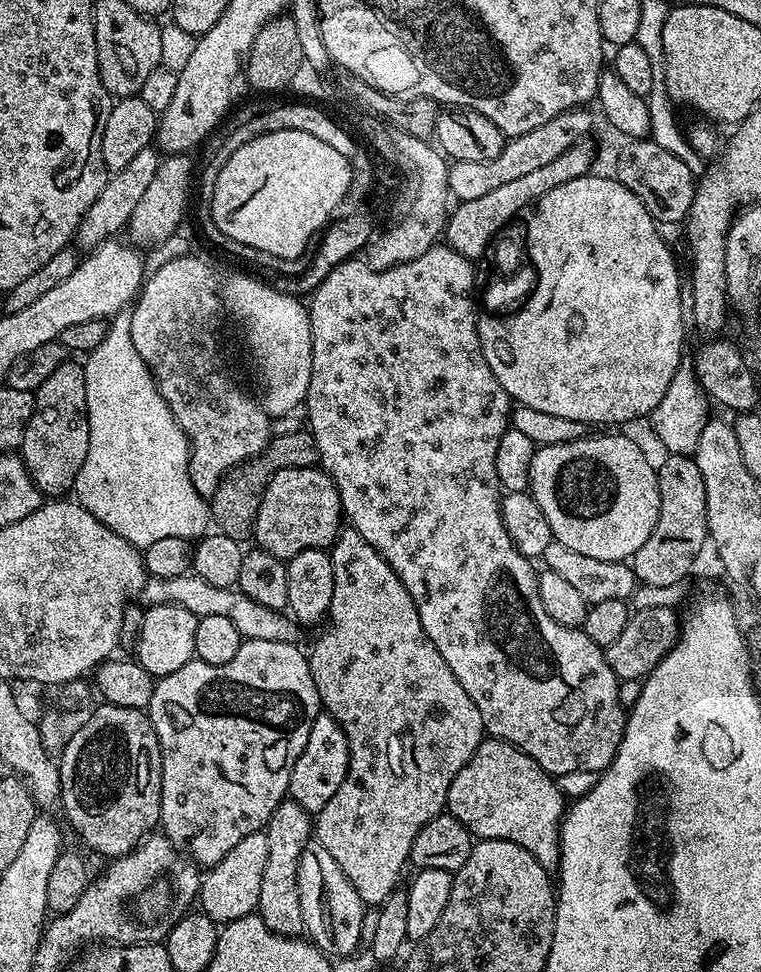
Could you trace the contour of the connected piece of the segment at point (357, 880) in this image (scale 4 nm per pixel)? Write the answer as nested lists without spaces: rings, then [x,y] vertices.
[[[348,526],[336,537],[336,543],[332,545],[330,555],[334,566],[334,598],[328,616],[330,621],[332,620],[332,625],[317,638],[316,645],[313,646],[312,652],[307,653],[307,657],[310,674],[320,695],[323,711],[334,717],[346,734],[350,746],[350,762],[342,786],[338,786],[338,794],[334,794],[334,798],[326,802],[321,812],[315,813],[314,840],[315,843],[323,846],[326,854],[330,854],[330,858],[334,858],[334,862],[338,862],[342,874],[346,874],[354,890],[358,890],[362,902],[366,906],[372,906],[372,904],[379,906],[388,899],[390,893],[397,891],[399,884],[396,883],[404,872],[404,864],[406,868],[409,863],[410,846],[414,846],[414,838],[418,838],[418,830],[422,830],[422,826],[426,826],[430,818],[441,815],[445,811],[450,782],[454,782],[458,770],[462,770],[462,766],[470,762],[474,750],[478,750],[480,743],[486,739],[486,733],[482,714],[478,714],[478,706],[470,702],[470,694],[462,690],[462,682],[454,678],[454,670],[450,670],[450,666],[446,666],[446,658],[438,654],[438,646],[434,646],[434,642],[422,628],[422,618],[418,614],[414,598],[408,593],[398,574],[394,574],[394,570],[384,561],[382,554],[378,554],[378,550],[374,550],[374,546],[370,546],[370,542],[362,538],[362,534],[358,534]]]

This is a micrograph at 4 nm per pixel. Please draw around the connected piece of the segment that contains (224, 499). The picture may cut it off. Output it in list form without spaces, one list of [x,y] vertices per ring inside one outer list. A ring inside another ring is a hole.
[[[311,431],[284,432],[273,435],[260,455],[249,460],[247,464],[232,469],[224,480],[214,490],[210,498],[210,520],[223,536],[244,542],[254,532],[258,506],[262,502],[262,494],[270,482],[270,478],[278,470],[287,468],[314,468],[317,467],[320,455],[318,446],[314,442]]]

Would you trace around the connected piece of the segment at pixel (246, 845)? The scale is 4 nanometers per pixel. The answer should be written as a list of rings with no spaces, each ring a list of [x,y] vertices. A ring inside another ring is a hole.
[[[267,831],[246,834],[222,862],[211,865],[203,873],[198,893],[199,911],[207,914],[217,925],[223,926],[258,909],[258,894],[262,894],[262,870],[266,870],[266,854],[270,854]]]

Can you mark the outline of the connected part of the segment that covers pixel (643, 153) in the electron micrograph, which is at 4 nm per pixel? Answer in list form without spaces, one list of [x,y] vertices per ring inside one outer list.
[[[651,138],[627,141],[618,157],[614,178],[640,200],[642,206],[646,206],[646,210],[652,215],[652,219],[661,225],[676,224],[679,220],[680,223],[687,221],[698,178],[681,159],[674,158],[667,150],[662,150]]]

